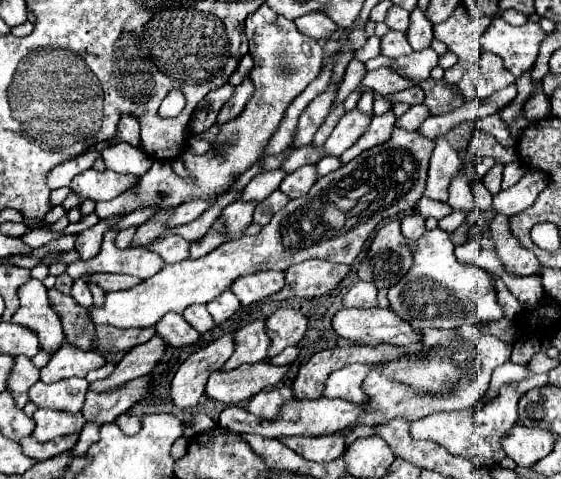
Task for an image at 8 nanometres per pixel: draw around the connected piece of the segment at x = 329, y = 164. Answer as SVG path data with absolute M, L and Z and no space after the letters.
M325 157L317 165L317 177L325 177L325 175L337 171L339 167L341 167L341 159L339 157L333 157L333 159L331 157Z

